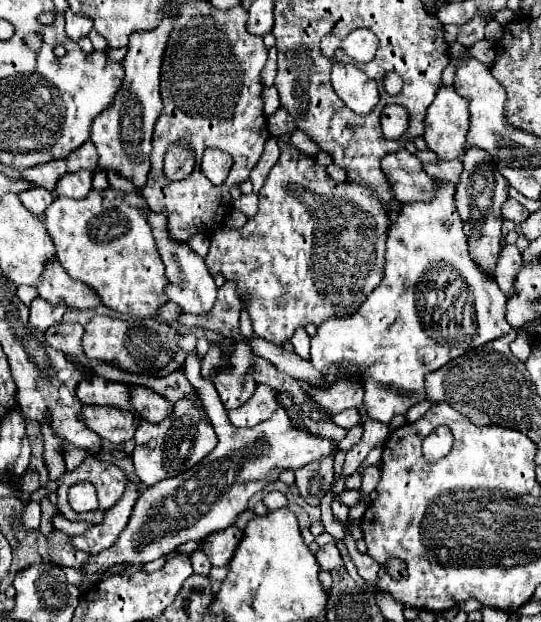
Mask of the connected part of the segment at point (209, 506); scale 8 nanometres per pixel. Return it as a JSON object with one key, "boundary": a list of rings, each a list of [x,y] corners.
{"boundary":[[[185,333],[179,337],[179,347],[189,351],[189,357],[185,361],[185,375],[191,381],[191,385],[197,389],[203,407],[213,423],[213,429],[219,437],[217,447],[193,469],[163,479],[157,485],[143,491],[133,507],[131,519],[119,539],[109,547],[95,555],[87,555],[83,561],[81,573],[83,583],[79,587],[89,589],[93,583],[99,581],[101,575],[105,575],[115,565],[129,565],[129,567],[143,567],[145,563],[167,557],[173,553],[179,545],[187,541],[203,541],[207,535],[217,533],[221,529],[231,527],[237,517],[247,511],[249,499],[261,491],[269,481],[277,479],[277,475],[285,469],[299,469],[319,457],[335,457],[339,451],[339,445],[331,439],[315,437],[307,431],[299,431],[291,427],[289,415],[285,409],[277,409],[271,419],[251,427],[251,429],[237,429],[227,419],[227,411],[221,405],[221,399],[217,395],[217,389],[211,381],[201,377],[201,363],[195,353],[197,337],[193,333]]]}

